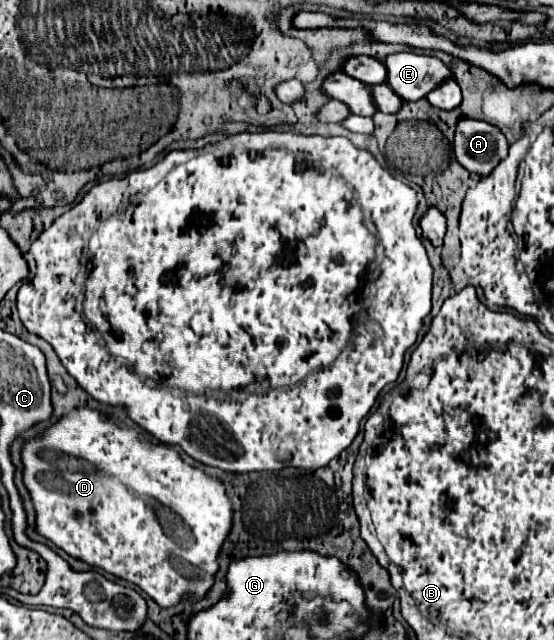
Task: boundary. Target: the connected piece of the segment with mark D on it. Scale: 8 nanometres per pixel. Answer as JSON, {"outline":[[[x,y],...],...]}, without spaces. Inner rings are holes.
{"outline":[[[74,408],[58,418],[56,424],[50,424],[36,438],[22,444],[20,460],[24,466],[22,480],[36,512],[34,530],[40,536],[54,542],[72,558],[142,588],[162,608],[176,606],[182,600],[196,604],[208,594],[218,572],[220,548],[232,530],[234,514],[226,488],[216,476],[184,462],[172,446],[152,444],[136,430],[122,428],[112,416],[96,408]],[[152,502],[176,512],[190,528],[194,540],[176,542],[166,536]]]}

